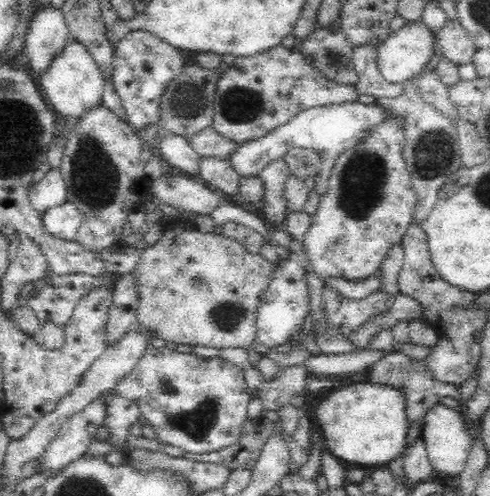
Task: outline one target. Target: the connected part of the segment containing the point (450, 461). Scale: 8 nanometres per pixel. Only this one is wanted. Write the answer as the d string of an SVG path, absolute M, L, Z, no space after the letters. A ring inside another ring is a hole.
M435 404L422 416L422 436L426 443L431 468L457 476L466 466L471 447L471 433L461 412Z

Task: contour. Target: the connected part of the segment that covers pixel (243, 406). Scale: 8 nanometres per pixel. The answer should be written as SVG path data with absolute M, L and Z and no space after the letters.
M155 343L138 364L120 378L115 388L142 411L158 442L184 451L210 452L234 444L242 432L243 422L249 417L250 396L243 370L221 356L206 359L194 353L168 350Z

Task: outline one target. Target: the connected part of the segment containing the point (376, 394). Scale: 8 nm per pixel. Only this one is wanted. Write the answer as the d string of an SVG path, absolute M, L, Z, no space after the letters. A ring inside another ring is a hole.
M368 380L351 383L338 388L317 406L326 445L334 455L360 466L387 466L402 456L410 423L408 394L402 385Z

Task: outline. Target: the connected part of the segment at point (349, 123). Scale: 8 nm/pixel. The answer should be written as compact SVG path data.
M357 100L343 103L332 103L324 106L312 107L296 114L290 121L278 129L272 130L260 138L246 141L240 152L231 159L236 169L243 176L258 175L259 172L273 160L280 159L284 151L291 146L311 150L317 158L317 167L313 172L314 188L318 194L324 188L329 170L333 165L335 156L348 145L351 145L362 134L362 131L374 121L379 119L379 105L365 105Z

